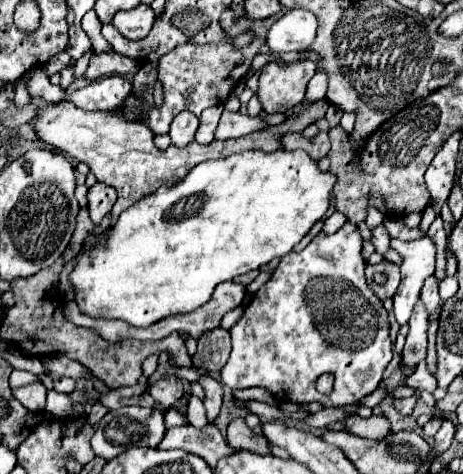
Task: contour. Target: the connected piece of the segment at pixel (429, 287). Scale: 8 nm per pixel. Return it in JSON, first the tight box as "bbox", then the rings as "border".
{"bbox":[421,276,441,316],"border":[[[431,276],[431,278],[427,278],[425,280],[425,286],[423,286],[423,290],[421,290],[421,302],[423,302],[423,306],[425,306],[425,310],[427,310],[427,314],[431,316],[437,308],[439,308],[439,304],[441,304],[441,298],[439,298],[439,294],[437,294],[437,278],[435,276]]]}

